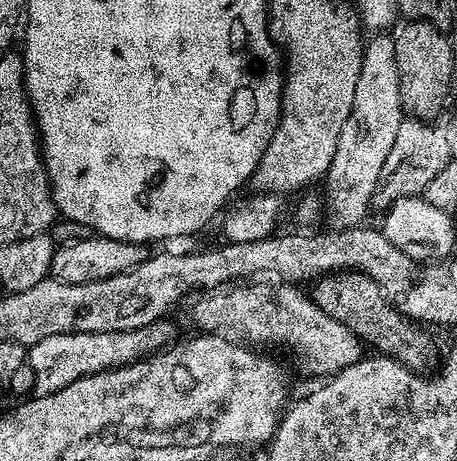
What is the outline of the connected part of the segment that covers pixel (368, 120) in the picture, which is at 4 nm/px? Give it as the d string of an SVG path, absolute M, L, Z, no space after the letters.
M375 33L366 40L361 61L361 73L357 77L357 85L353 89L353 109L349 109L349 117L341 129L341 137L337 139L337 153L333 153L333 161L325 176L327 183L327 199L325 195L325 219L335 229L358 227L373 207L375 190L381 177L381 169L385 165L385 157L389 157L389 149L393 149L393 140L397 138L397 129L401 129L401 121L405 117L401 105L401 81L397 77L397 53L395 41L390 34Z

